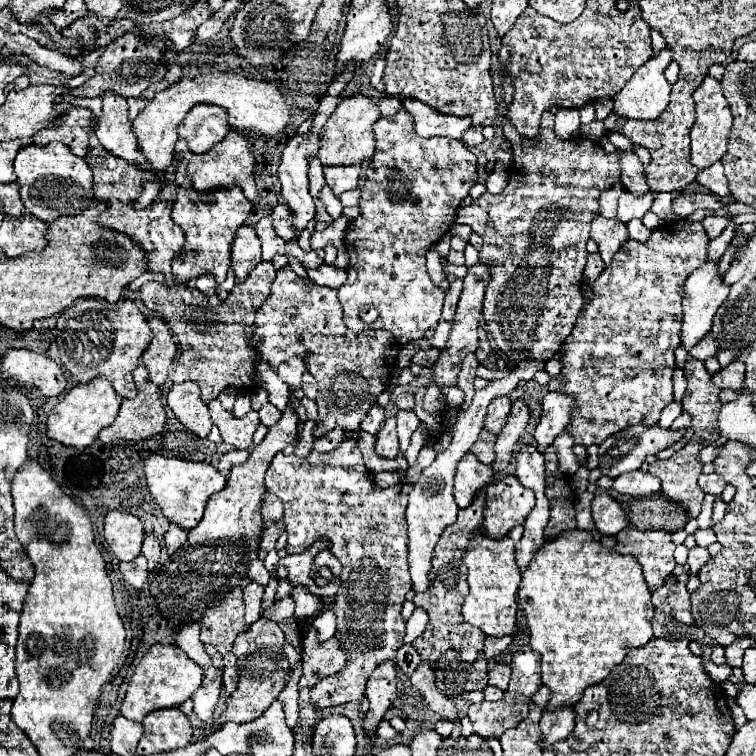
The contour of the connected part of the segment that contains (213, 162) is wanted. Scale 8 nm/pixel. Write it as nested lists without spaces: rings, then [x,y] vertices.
[[[230,130],[230,134],[218,144],[218,154],[212,150],[208,154],[192,154],[188,150],[188,146],[184,144],[184,140],[178,140],[176,144],[176,154],[174,160],[186,158],[188,160],[188,172],[192,178],[192,186],[196,190],[212,190],[212,188],[232,188],[232,186],[240,186],[244,190],[244,194],[248,194],[248,198],[256,204],[258,202],[258,192],[256,192],[256,184],[252,178],[252,170],[254,170],[254,154],[252,154],[252,144],[236,130]]]

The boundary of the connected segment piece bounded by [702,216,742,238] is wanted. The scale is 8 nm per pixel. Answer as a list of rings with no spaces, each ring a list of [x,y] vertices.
[[[706,216],[706,218],[702,220],[702,226],[706,228],[708,238],[716,238],[716,236],[720,236],[722,230],[724,230],[726,226],[730,226],[732,222],[742,222],[742,220],[740,220],[740,216],[732,216],[732,218],[728,218],[728,216]]]

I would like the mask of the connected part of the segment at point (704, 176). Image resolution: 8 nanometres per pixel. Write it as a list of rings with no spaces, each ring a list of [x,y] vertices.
[[[714,162],[710,168],[704,168],[698,172],[696,178],[704,188],[708,188],[712,194],[726,196],[728,194],[728,180],[724,176],[724,168],[720,162]]]

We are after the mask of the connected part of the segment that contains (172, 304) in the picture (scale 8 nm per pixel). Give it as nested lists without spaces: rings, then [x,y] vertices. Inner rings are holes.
[[[260,262],[246,278],[244,284],[236,284],[236,288],[230,292],[230,296],[226,300],[218,300],[216,296],[204,296],[198,288],[190,288],[184,284],[160,284],[160,282],[148,282],[140,288],[140,298],[144,300],[146,308],[156,310],[170,326],[178,346],[180,346],[180,358],[178,364],[174,368],[172,374],[172,382],[186,382],[192,380],[200,386],[202,390],[202,400],[208,404],[210,400],[214,400],[222,390],[234,388],[236,392],[246,392],[252,394],[258,388],[258,352],[248,344],[248,328],[252,326],[252,318],[250,314],[254,314],[260,306],[260,302],[266,300],[266,294],[270,290],[270,284],[274,280],[274,264],[268,262]]]

